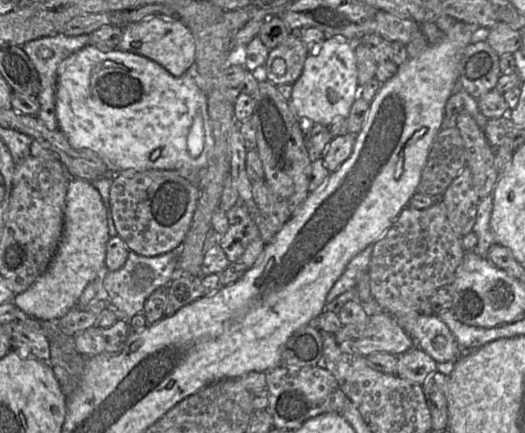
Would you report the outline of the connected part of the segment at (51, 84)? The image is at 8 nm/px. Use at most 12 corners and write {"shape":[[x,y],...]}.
{"shape":[[56,34],[21,46],[40,80],[37,117],[58,129],[60,63],[89,44],[89,35]]}

